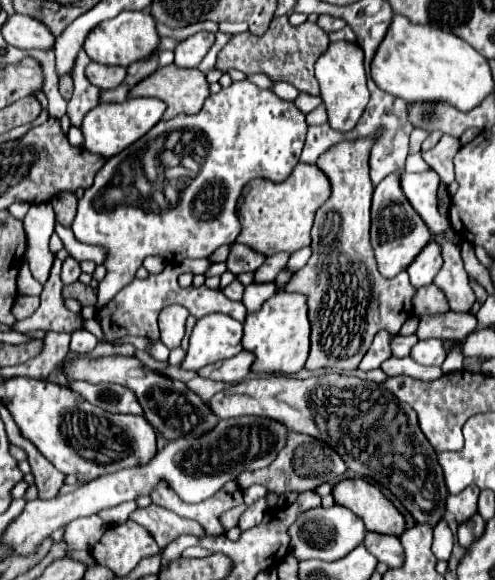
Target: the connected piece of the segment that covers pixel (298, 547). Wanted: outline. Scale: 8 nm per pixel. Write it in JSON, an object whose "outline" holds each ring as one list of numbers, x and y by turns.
{"outline":[[333,504,331,508,315,508,309,512,303,512,297,522,289,528,291,544,289,552,297,556,299,560,319,558,325,562,335,562,343,556,347,556,353,548,357,548,365,538,365,526,363,520,359,520,351,510]]}

